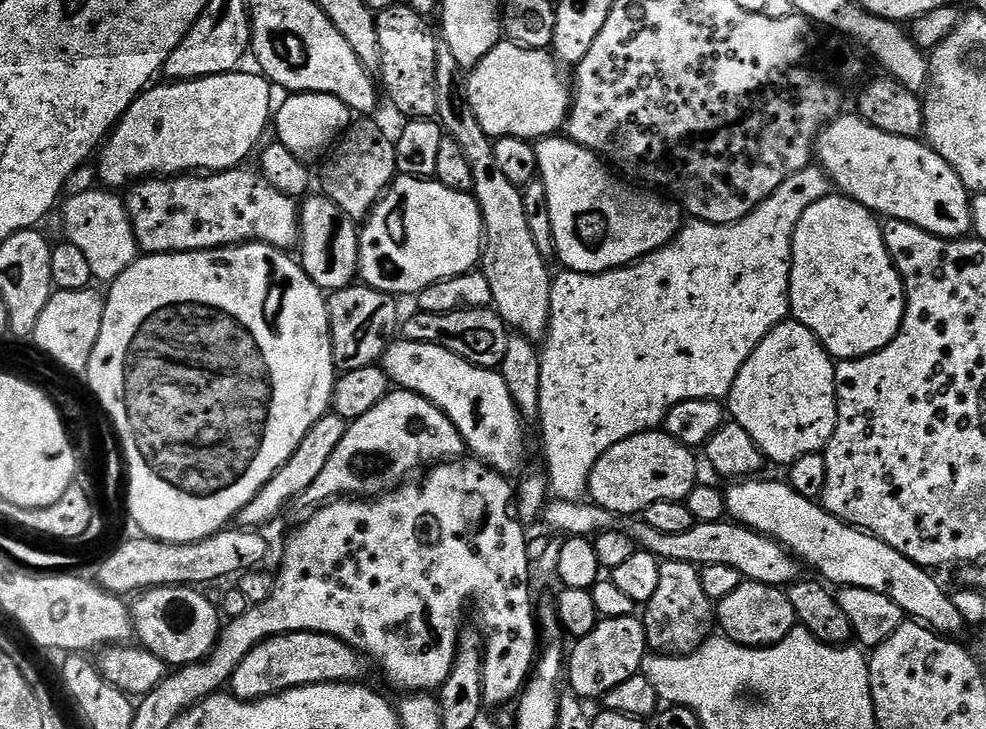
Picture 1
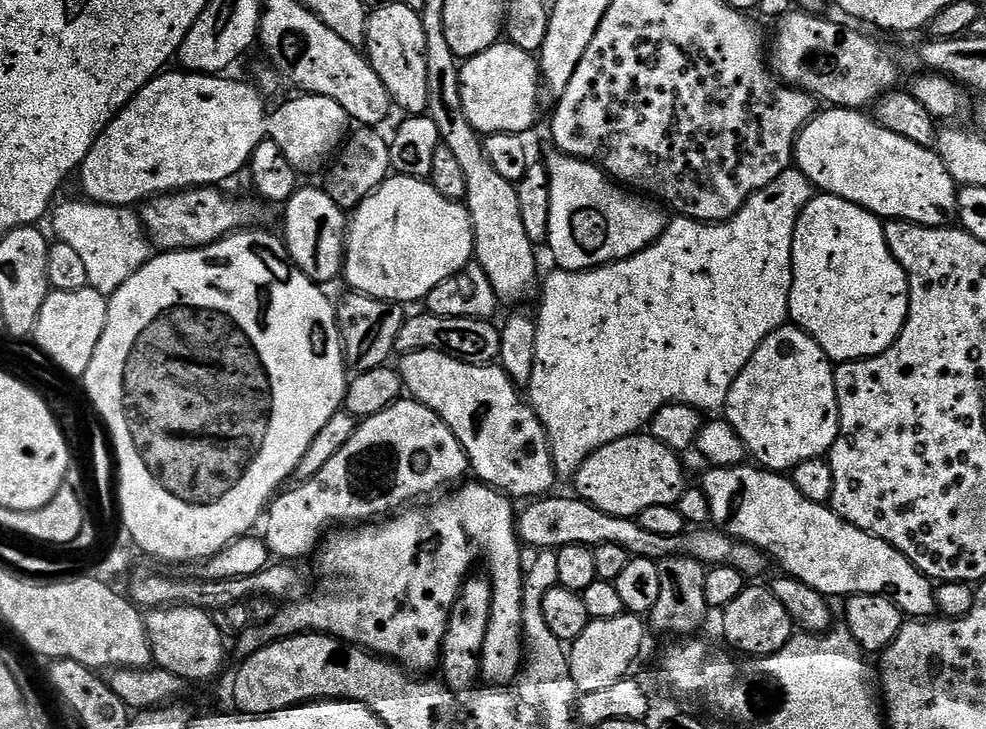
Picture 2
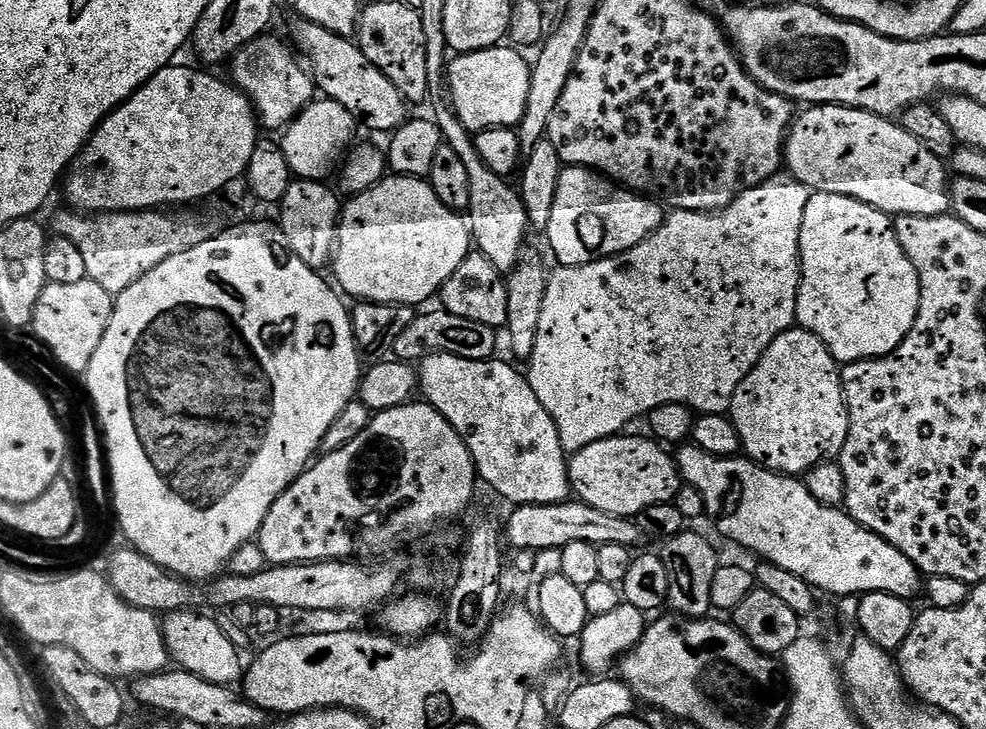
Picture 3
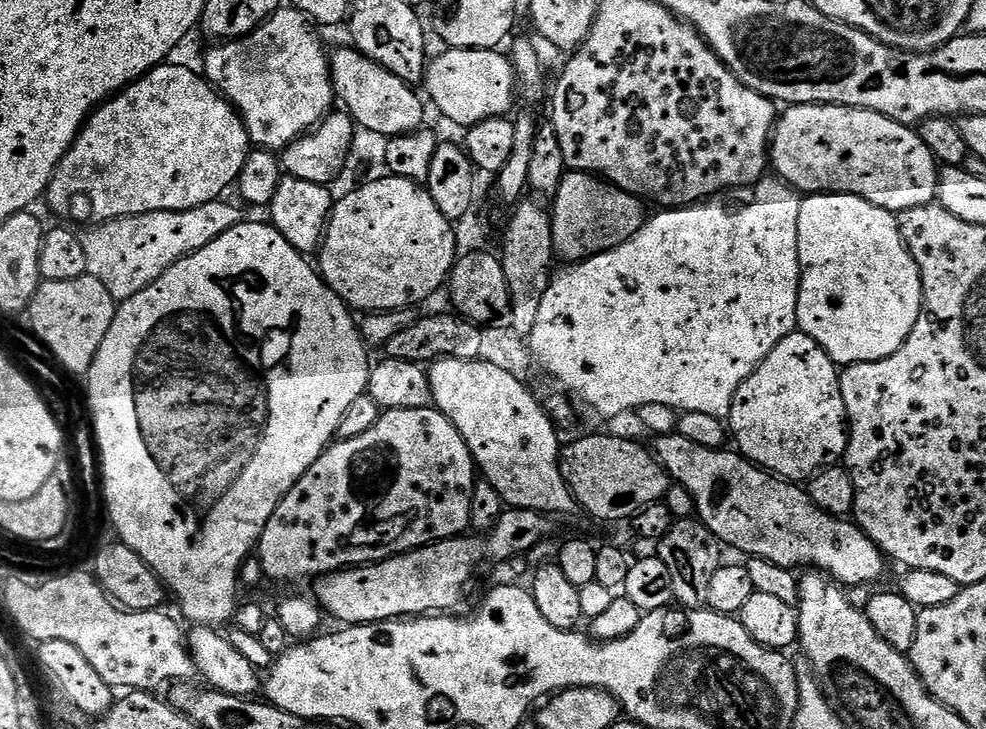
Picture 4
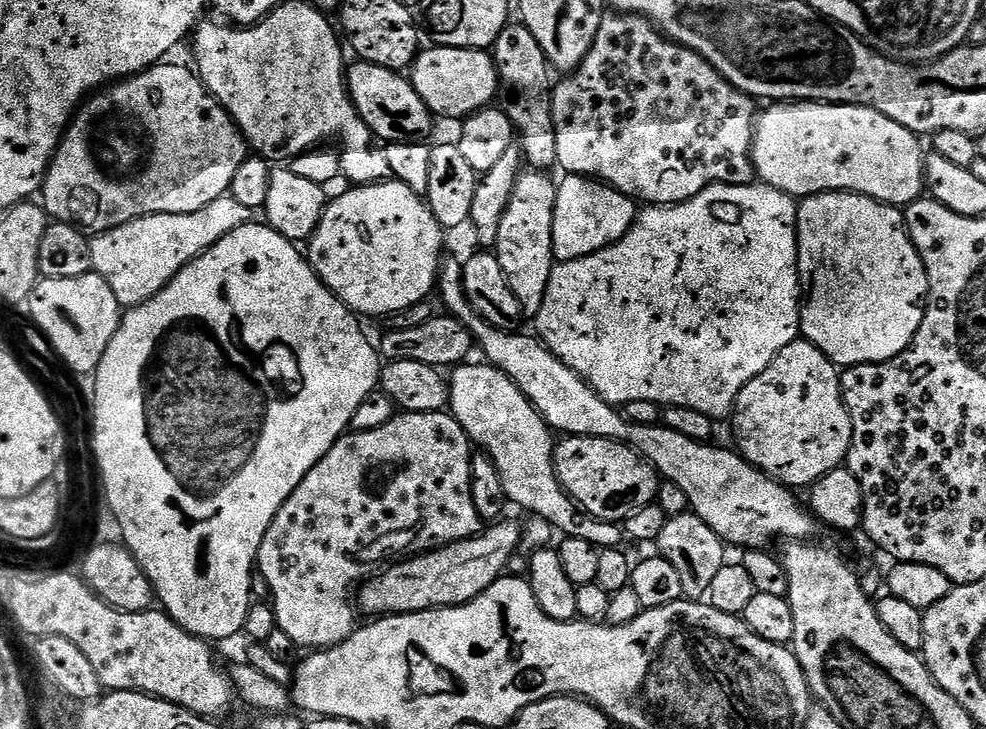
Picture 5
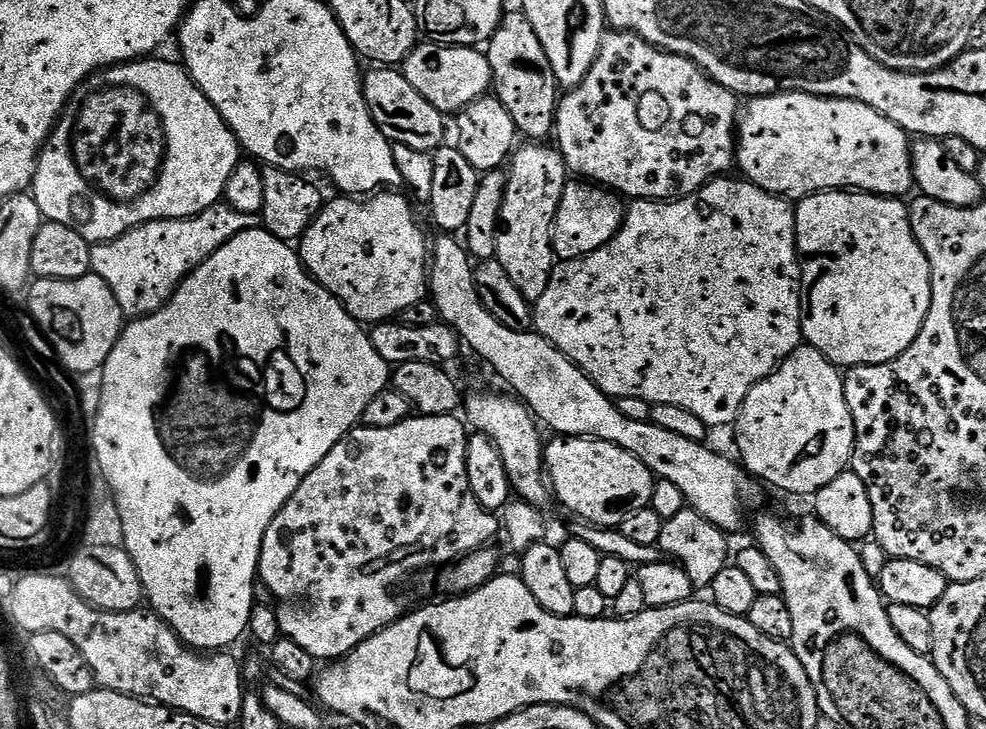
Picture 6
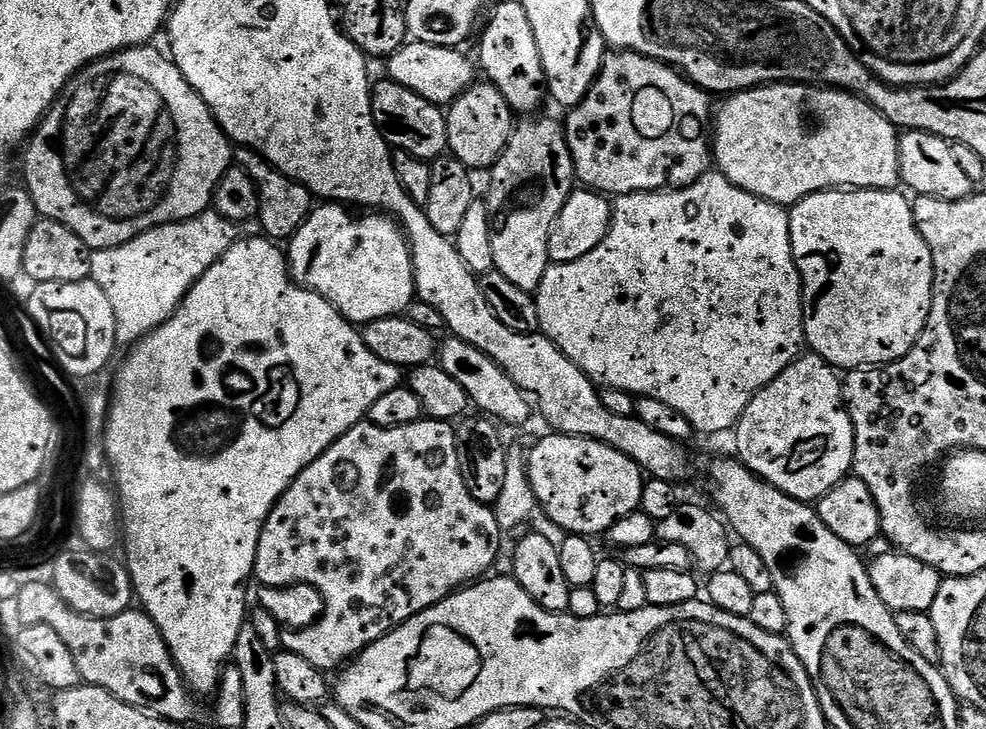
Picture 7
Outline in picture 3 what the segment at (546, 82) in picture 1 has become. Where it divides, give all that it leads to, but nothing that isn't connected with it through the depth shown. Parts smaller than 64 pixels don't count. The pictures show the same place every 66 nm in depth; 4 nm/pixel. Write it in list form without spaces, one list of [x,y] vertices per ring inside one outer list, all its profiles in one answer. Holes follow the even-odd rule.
[[[497,46],[457,55],[448,66],[448,94],[456,116],[469,132],[516,128],[526,114],[532,70],[515,47]]]

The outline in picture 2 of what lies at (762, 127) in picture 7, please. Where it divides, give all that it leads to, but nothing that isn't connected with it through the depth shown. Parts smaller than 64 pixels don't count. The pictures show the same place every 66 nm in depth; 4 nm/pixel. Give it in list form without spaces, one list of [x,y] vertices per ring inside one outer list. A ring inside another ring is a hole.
[[[835,106],[824,111],[813,116],[802,129],[796,139],[794,153],[795,167],[806,174],[813,189],[846,198],[846,202],[854,202],[885,221],[909,220],[911,224],[921,224],[927,228],[946,228],[957,219],[960,211],[958,185],[950,170],[946,170],[944,159],[933,149],[918,146],[918,142],[910,142],[910,138],[902,138],[886,130],[875,119],[868,117],[867,120],[863,111]]]

